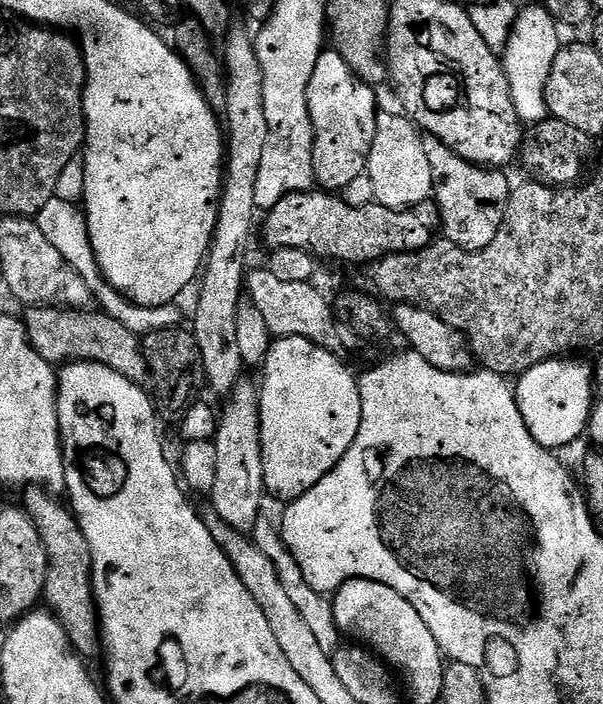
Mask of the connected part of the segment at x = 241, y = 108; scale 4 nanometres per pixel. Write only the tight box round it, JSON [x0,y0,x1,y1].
[190,27,266,398]

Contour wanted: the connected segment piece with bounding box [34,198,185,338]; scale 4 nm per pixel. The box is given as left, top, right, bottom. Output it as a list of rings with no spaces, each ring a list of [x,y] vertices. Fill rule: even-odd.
[[[52,199],[46,202],[46,206],[42,206],[42,210],[34,217],[37,226],[42,230],[42,234],[46,234],[50,246],[54,246],[54,250],[58,250],[58,254],[62,254],[62,258],[66,258],[74,266],[74,270],[78,270],[78,274],[82,274],[82,278],[86,282],[86,286],[90,286],[90,290],[94,294],[94,300],[103,311],[109,316],[113,316],[118,322],[122,322],[122,326],[126,326],[126,330],[130,330],[141,338],[149,336],[154,330],[166,330],[167,328],[175,328],[185,323],[184,316],[180,313],[180,304],[173,302],[164,305],[162,308],[149,310],[139,306],[134,306],[132,301],[115,288],[100,272],[100,264],[96,260],[96,255],[92,249],[90,242],[90,234],[88,233],[88,217],[77,205],[70,202],[62,202],[61,200]]]

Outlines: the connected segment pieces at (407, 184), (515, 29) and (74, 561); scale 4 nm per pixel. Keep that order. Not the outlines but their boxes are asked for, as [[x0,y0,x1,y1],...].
[[366,111,432,208],[502,7,562,126],[22,486,100,657]]

